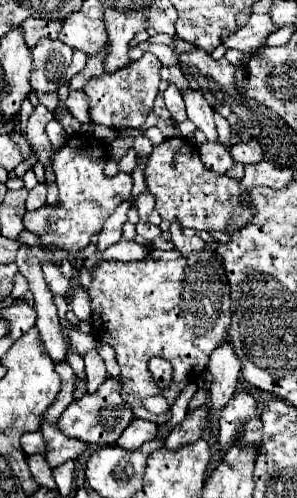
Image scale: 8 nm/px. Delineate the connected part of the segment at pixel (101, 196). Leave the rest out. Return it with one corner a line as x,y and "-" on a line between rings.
38,104
32,112
32,116
28,118
28,128
26,128
26,138
28,142
32,144
32,150
38,154
38,162
42,162
44,166
52,166
54,174
56,174
56,186
60,190
60,196
58,196
58,204
56,206
44,206
36,212
26,212
24,214
24,226
26,230
30,232
36,232
42,236
42,248
62,248
70,254
74,254
76,250
84,248
90,244
90,236
92,234
100,234
102,226
104,226
104,220
114,214
114,210
124,202
124,200
130,200
130,192
132,192
132,178
106,178
104,174
104,164
108,160
106,156
106,146
96,140
94,136
90,134
74,134
68,138
68,142
60,148
54,148
44,132
44,126
54,118
54,114

